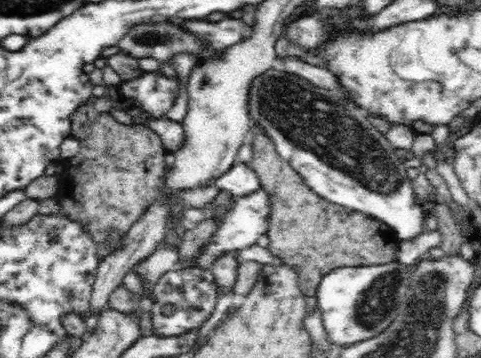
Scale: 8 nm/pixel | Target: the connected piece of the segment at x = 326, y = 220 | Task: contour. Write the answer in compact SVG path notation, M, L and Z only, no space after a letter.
M254 130L252 159L249 167L257 172L260 187L269 194L271 217L267 235L269 253L295 266L300 275L300 288L305 296L313 297L322 278L341 266L373 265L395 260L400 239L385 222L349 210L313 192L301 175L278 155L274 144Z

